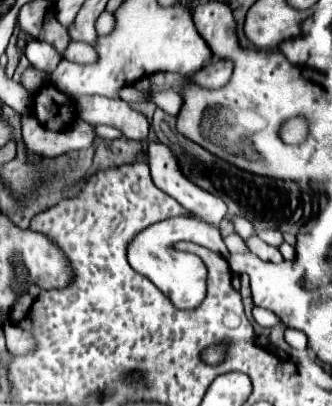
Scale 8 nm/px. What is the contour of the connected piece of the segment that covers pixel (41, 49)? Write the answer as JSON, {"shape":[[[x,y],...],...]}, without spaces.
{"shape":[[[28,41],[24,55],[28,57],[28,61],[34,67],[44,67],[46,73],[52,73],[56,69],[56,65],[62,61],[62,57],[56,53],[56,49],[52,49],[52,45],[40,43],[40,41]]]}

